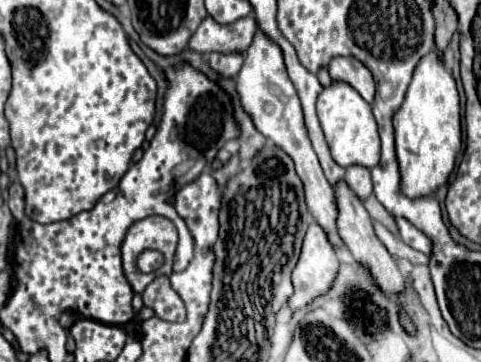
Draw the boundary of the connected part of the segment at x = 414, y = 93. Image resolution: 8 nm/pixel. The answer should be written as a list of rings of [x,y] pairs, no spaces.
[[[436,48],[416,64],[402,106],[392,116],[396,130],[396,154],[402,174],[402,190],[410,198],[434,194],[438,186],[448,182],[454,170],[456,154],[462,146],[460,98],[452,72],[446,68],[442,52]]]

